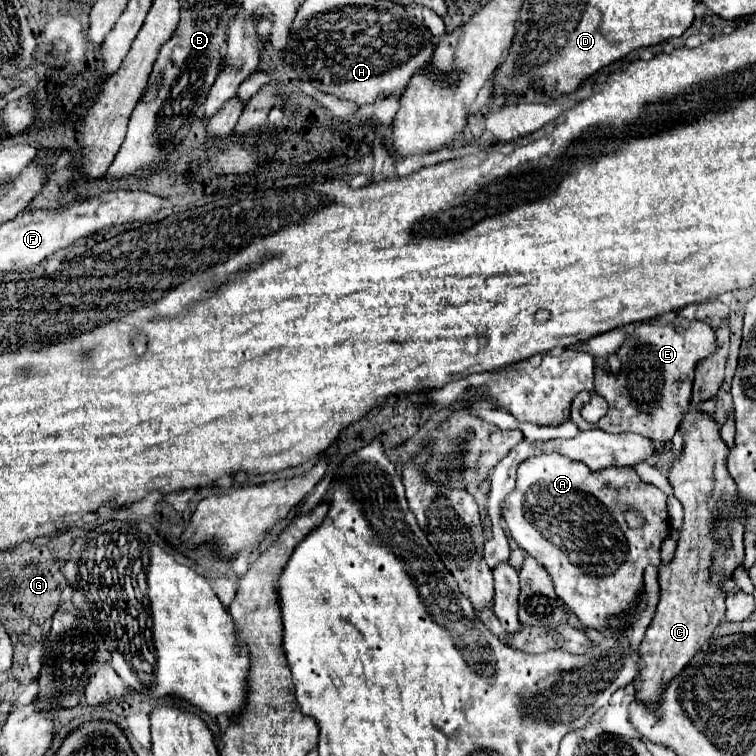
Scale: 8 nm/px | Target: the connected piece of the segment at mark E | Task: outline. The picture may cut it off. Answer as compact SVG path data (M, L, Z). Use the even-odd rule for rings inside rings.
M676 316L672 324L638 322L636 330L626 336L622 348L616 352L622 370L618 376L606 374L596 368L594 390L608 402L608 412L596 424L582 418L580 410L588 403L590 394L577 394L571 405L570 419L580 430L606 430L606 432L636 432L654 442L668 442L676 434L682 416L682 392L692 390L696 364L716 352L716 332L704 322L690 322ZM678 420L678 422L674 422Z

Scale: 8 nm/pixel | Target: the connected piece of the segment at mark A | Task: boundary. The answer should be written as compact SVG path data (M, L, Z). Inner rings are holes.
M540 454L520 464L516 490L504 500L502 508L504 520L516 544L548 570L554 580L556 594L578 616L582 626L602 634L618 634L610 620L628 614L632 606L638 606L636 598L644 590L644 568L648 564L660 566L660 546L670 534L666 494L656 486L642 482L634 468L606 468L594 472L586 468L586 464L574 462L562 454ZM626 508L636 508L644 514L644 528L628 528L624 520Z

